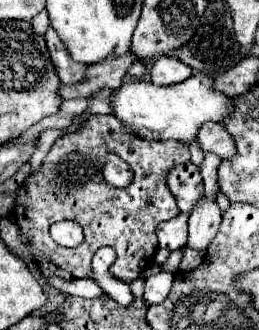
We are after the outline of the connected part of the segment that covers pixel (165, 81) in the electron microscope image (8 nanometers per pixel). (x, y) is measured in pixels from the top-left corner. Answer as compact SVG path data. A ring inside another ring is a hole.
M158 56L152 66L152 82L158 86L178 84L190 76L192 76L192 68L188 68L184 62L176 60L174 56Z

